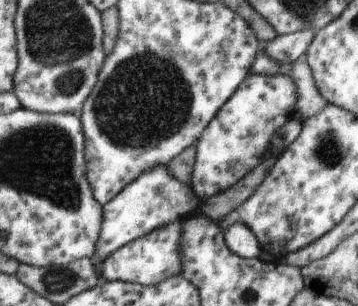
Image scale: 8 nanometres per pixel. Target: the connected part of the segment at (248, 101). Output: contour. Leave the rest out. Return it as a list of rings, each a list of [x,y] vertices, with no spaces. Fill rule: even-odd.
[[[251,74],[224,105],[208,127],[202,132],[196,146],[196,162],[192,170],[192,190],[202,199],[210,199],[216,194],[234,186],[250,170],[254,170],[268,154],[268,146],[276,132],[293,119],[296,108],[296,84],[284,74],[264,76]]]

